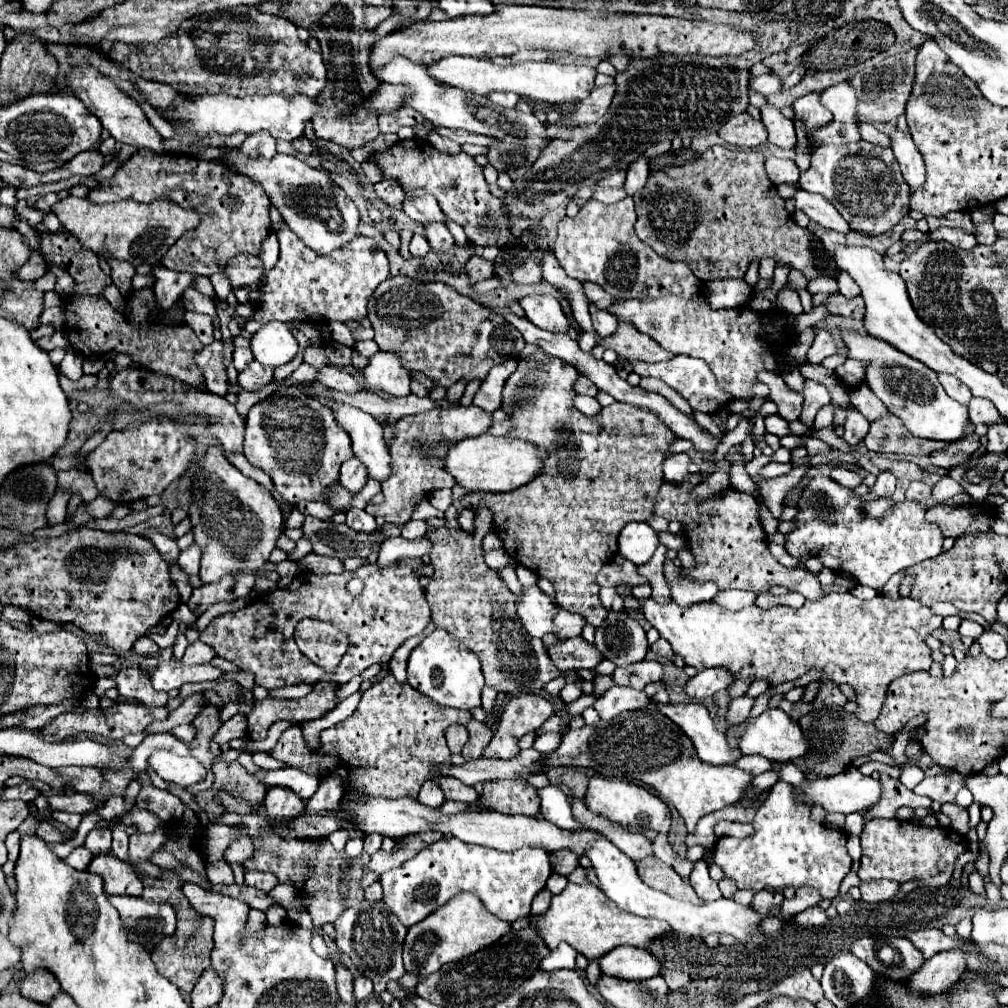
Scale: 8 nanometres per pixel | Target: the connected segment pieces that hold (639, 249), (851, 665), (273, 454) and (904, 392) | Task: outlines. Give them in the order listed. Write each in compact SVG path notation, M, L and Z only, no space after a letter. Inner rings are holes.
M631 197L619 203L603 205L589 199L575 217L565 217L557 227L557 241L553 253L565 273L577 281L591 281L601 285L615 299L645 299L663 297L667 293L689 299L699 293L703 283L691 273L685 263L675 263L659 257L649 245L635 235L635 205Z
M827 593L815 601L807 599L801 609L773 607L767 611L759 609L757 605L743 607L739 611L729 611L711 601L695 603L683 609L675 601L671 601L669 605L661 605L649 597L643 599L643 615L659 631L659 635L671 643L673 651L679 657L683 657L685 665L691 665L697 671L709 667L723 667L735 679L743 677L751 681L765 679L769 685L779 685L787 681L797 681L811 669L819 669L821 683L823 681L833 681L835 685L847 683L855 689L857 695L855 717L859 717L865 723L873 723L879 717L891 681L907 673L931 669L933 659L931 659L931 649L925 643L925 637L929 637L935 629L939 629L943 621L941 615L935 615L929 607L925 607L919 601L913 601L911 597L901 597L893 601L885 599L883 595L877 595L871 601L859 601L851 593Z
M293 387L277 389L251 407L243 453L251 465L269 473L275 489L291 505L325 501L331 487L339 481L341 463L353 457L351 439L337 425L331 407Z
M839 327L839 335L847 347L847 357L853 357L865 363L863 381L877 395L877 399L889 409L889 413L901 419L901 423L909 429L911 435L923 437L923 439L947 441L947 443L963 437L965 423L969 421L967 409L961 407L961 403L953 401L945 393L935 371L931 371L927 365L919 363L917 359L911 359L891 343L871 337L869 333L859 333L859 331Z

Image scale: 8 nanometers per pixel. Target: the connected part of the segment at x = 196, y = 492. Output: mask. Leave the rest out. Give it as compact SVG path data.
M207 447L205 455L199 461L199 467L195 469L195 475L191 481L189 519L191 519L193 539L201 549L199 577L203 585L219 583L225 575L257 573L257 569L269 563L269 555L277 547L277 539L283 531L283 513L275 503L275 499L271 497L271 493L265 487L261 487L257 481L245 477L237 467L233 467L219 447Z

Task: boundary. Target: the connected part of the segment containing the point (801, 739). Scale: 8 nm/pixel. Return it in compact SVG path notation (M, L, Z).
M781 709L765 711L747 723L739 749L743 755L757 753L769 761L781 763L809 755L809 745L799 723Z

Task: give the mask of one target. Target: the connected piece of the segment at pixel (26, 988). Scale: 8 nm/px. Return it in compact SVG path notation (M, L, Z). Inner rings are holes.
M43 969L35 971L33 975L27 975L21 981L19 989L21 989L23 997L37 1001L37 1003L43 1003L43 1005L47 1005L57 993L61 993L61 985L55 979L55 975L49 971L43 971Z

